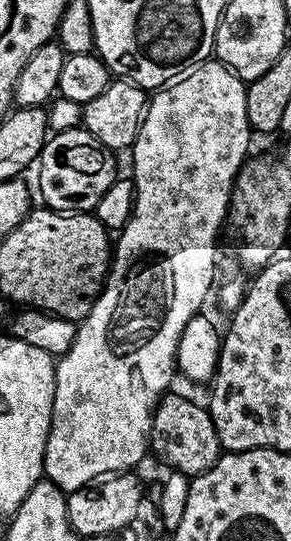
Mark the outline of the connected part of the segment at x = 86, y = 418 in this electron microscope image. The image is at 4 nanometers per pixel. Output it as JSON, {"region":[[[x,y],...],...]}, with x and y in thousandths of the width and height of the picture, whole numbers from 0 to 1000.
{"region":[[[711,113],[691,116],[680,124],[656,124],[636,139],[598,148],[595,153],[533,166],[526,174],[512,177],[502,194],[502,211],[488,214],[488,229],[474,240],[474,251],[460,262],[454,274],[454,285],[460,285],[460,318],[454,318],[454,329],[460,335],[460,384],[447,396],[447,407],[440,416],[426,416],[426,423],[402,436],[399,447],[385,457],[385,477],[378,482],[378,503],[364,506],[364,525],[351,529],[351,538],[337,545],[337,555],[316,564],[316,571],[296,580],[282,591],[265,599],[254,628],[247,638],[234,645],[234,652],[220,652],[196,665],[186,695],[192,697],[192,719],[186,721],[186,739],[179,741],[179,778],[172,780],[172,791],[165,793],[165,823],[151,830],[151,860],[144,861],[155,884],[175,885],[216,911],[237,911],[247,908],[268,908],[278,900],[302,900],[313,893],[347,887],[354,882],[375,882],[409,874],[443,872],[460,867],[460,861],[485,852],[498,841],[509,841],[509,821],[515,817],[515,787],[529,782],[529,754],[543,749],[543,739],[560,730],[574,728],[588,721],[584,706],[605,699],[605,677],[601,664],[608,660],[608,640],[619,638],[622,617],[632,616],[636,603],[646,601],[646,593],[660,591],[667,582],[684,580],[698,573],[694,558],[708,553],[708,543],[725,543],[729,532],[742,523],[742,508],[735,516],[735,447],[749,442],[749,425],[770,420],[770,414],[784,405],[784,392],[790,386],[790,355],[804,351],[804,333],[818,329],[818,316],[832,311],[835,301],[852,292],[852,281],[845,277],[859,272],[859,250],[866,251],[866,237],[852,224],[852,194],[845,192],[845,163],[849,155],[828,146],[808,131],[794,131],[787,124],[773,124],[766,116],[746,113]]]}

